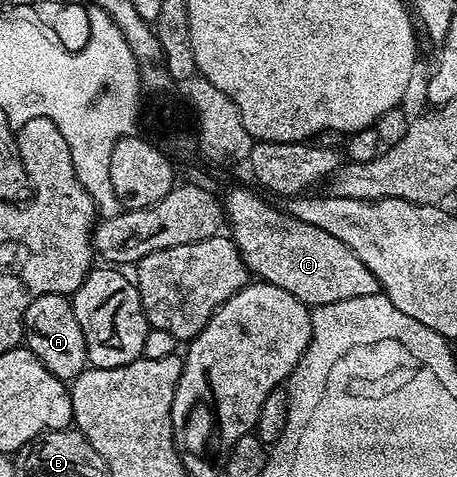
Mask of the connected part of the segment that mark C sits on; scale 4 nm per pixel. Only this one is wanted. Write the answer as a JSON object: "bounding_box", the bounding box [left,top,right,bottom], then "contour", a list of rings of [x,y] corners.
{"bounding_box":[223,188,381,309],"contour":[[[231,188],[223,195],[223,206],[228,234],[239,249],[250,272],[262,283],[279,285],[279,289],[287,289],[287,293],[299,297],[299,301],[303,301],[306,307],[316,309],[323,305],[331,305],[335,301],[367,297],[381,291],[375,273],[371,273],[371,269],[367,269],[367,265],[363,265],[363,261],[359,261],[359,257],[355,257],[355,253],[351,253],[351,249],[347,249],[343,241],[339,241],[339,237],[331,237],[331,233],[323,233],[323,229],[275,209],[268,198],[260,199],[251,188]]]}

